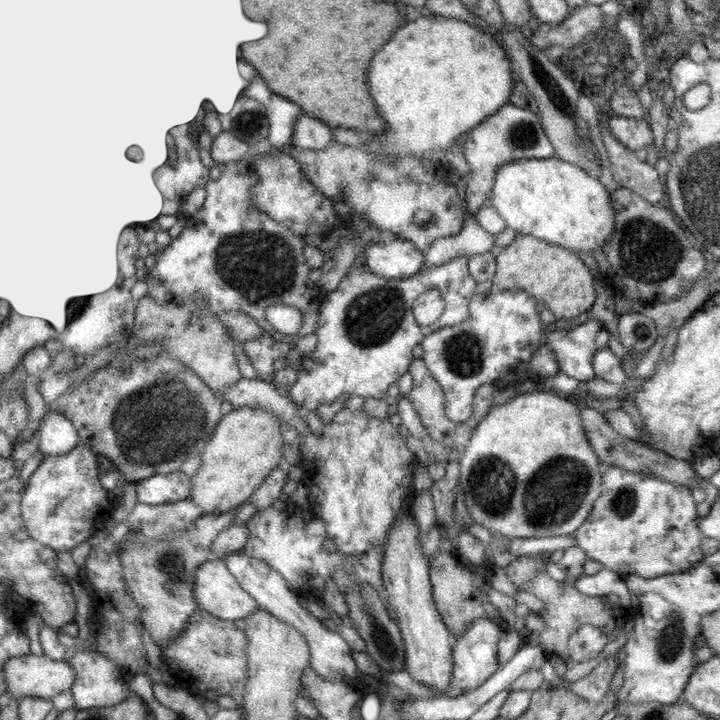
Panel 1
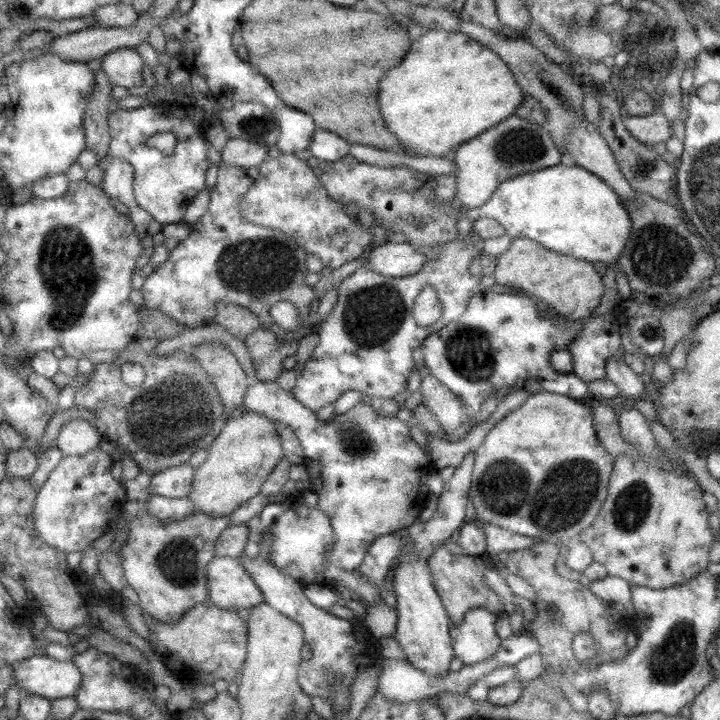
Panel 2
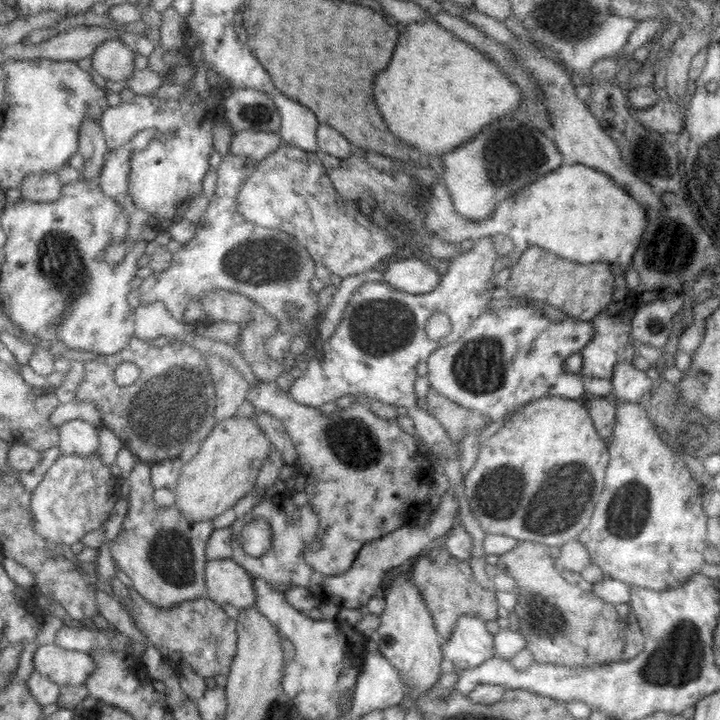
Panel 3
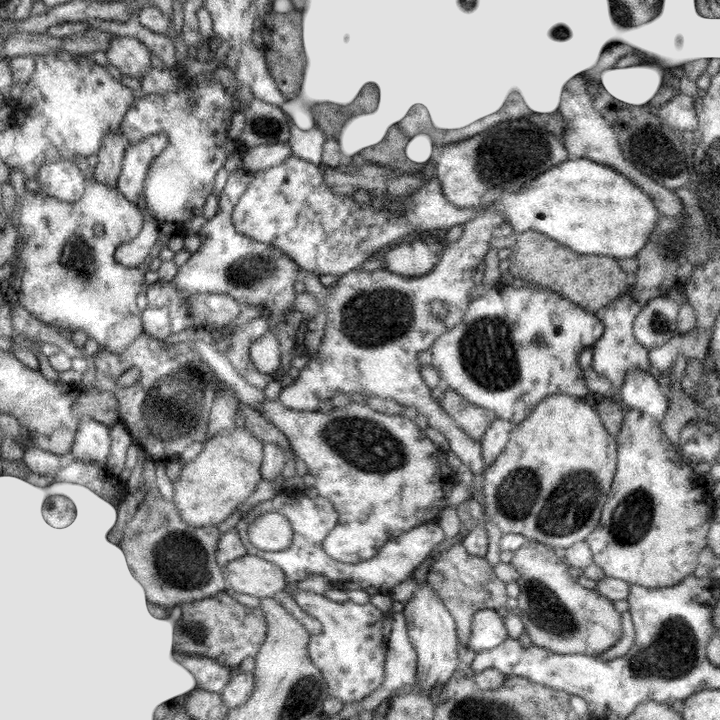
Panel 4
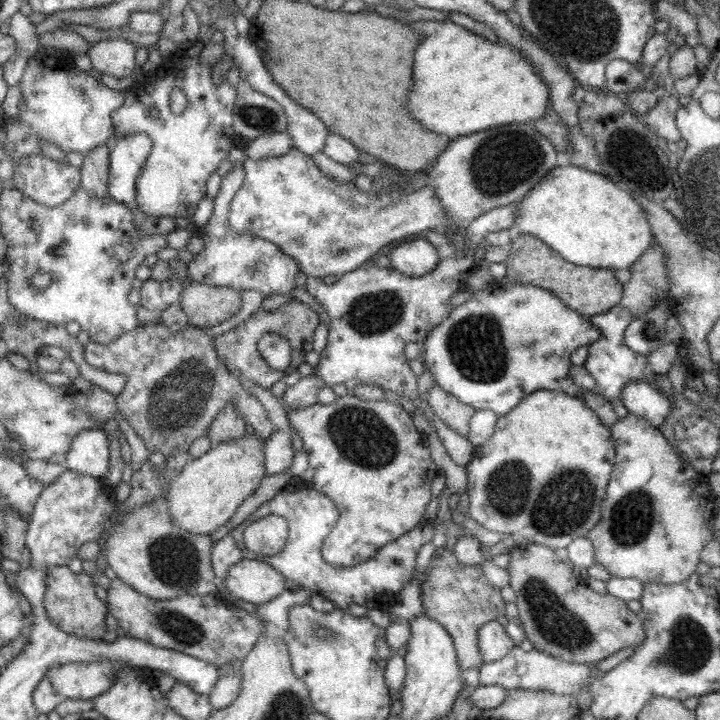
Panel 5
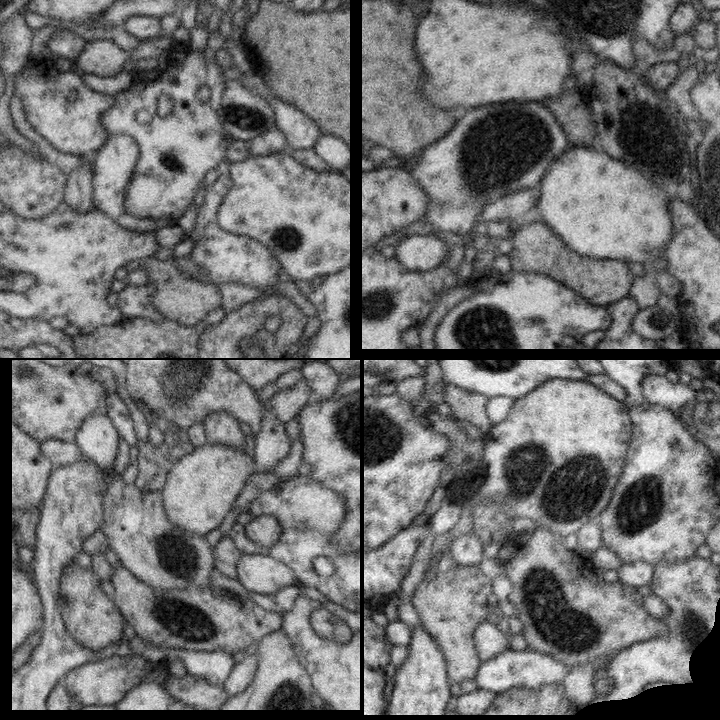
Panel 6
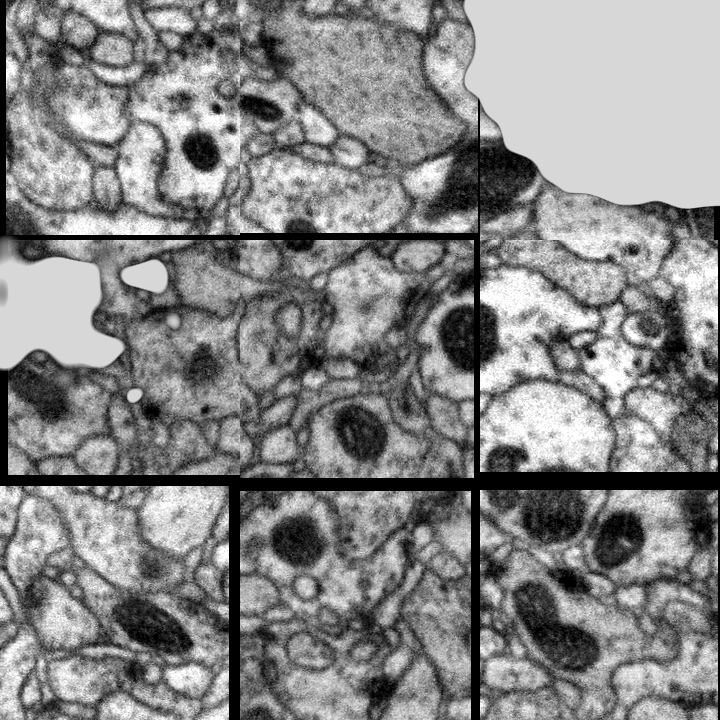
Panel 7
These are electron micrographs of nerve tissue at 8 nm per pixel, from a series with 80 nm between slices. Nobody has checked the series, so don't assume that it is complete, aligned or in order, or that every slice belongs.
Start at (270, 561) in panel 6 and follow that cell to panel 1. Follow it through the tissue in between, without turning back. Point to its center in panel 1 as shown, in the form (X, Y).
(217, 593)

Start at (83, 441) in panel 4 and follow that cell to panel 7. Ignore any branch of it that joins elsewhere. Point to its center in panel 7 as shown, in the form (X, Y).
(97, 455)

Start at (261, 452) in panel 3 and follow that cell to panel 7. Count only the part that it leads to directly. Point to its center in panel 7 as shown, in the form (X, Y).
(179, 514)

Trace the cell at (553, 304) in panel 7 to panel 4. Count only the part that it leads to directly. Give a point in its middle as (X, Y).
(512, 349)

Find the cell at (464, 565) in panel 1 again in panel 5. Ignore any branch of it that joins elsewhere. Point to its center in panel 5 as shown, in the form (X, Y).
(457, 596)

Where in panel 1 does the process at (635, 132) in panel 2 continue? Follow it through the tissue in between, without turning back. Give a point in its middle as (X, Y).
(634, 134)

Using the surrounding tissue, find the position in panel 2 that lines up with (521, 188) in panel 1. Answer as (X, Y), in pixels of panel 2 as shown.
(521, 194)

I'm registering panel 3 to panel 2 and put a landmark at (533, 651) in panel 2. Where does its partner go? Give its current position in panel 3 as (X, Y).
(525, 651)

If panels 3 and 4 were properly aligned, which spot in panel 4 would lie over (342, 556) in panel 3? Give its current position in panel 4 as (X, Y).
(363, 547)

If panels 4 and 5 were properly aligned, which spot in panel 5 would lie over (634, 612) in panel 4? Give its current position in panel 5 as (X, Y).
(642, 612)

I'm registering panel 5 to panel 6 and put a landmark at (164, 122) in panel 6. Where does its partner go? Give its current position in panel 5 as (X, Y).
(176, 118)

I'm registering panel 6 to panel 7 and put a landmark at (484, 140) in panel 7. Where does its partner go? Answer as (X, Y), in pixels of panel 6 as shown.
(495, 105)

